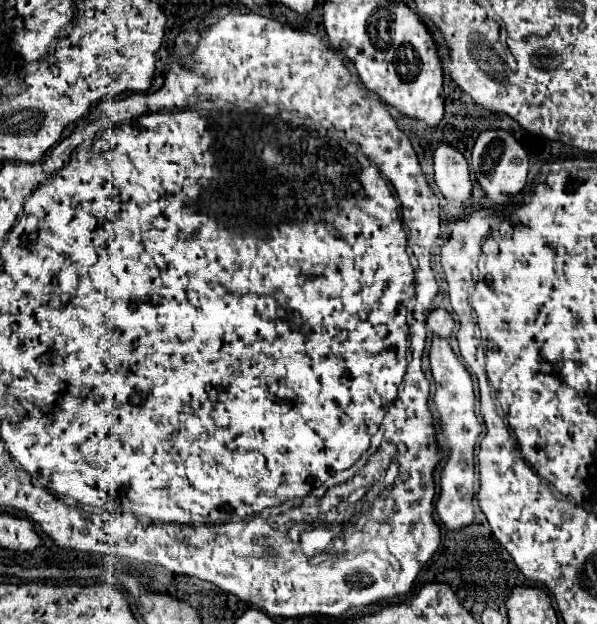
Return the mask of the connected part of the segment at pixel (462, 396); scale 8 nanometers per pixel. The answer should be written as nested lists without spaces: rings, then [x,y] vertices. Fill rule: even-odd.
[[[433,335],[431,349],[429,349],[429,361],[431,361],[431,373],[435,379],[435,409],[441,419],[441,429],[445,435],[445,441],[449,445],[449,459],[445,463],[443,475],[441,475],[441,495],[437,499],[437,515],[445,523],[447,529],[461,529],[465,525],[473,523],[473,499],[479,489],[479,477],[475,471],[475,445],[481,437],[481,425],[475,417],[475,393],[473,393],[473,381],[463,363],[453,353],[447,339]]]

